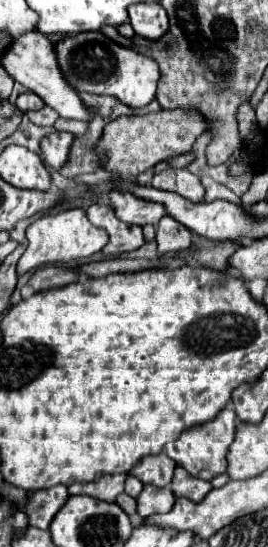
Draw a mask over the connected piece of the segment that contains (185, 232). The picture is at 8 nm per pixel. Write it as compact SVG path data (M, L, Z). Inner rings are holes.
M166 215L156 227L156 243L158 243L158 253L178 253L190 247L192 243L192 233L184 225L178 225L174 217Z

